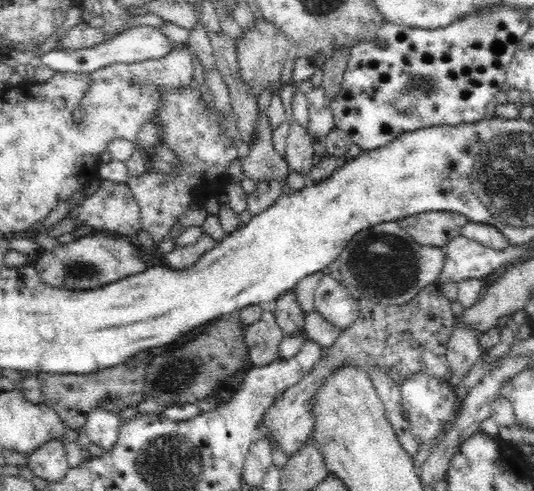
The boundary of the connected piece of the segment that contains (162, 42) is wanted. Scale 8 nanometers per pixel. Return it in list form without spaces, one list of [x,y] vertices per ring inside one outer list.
[[[135,26],[115,36],[111,41],[92,48],[77,50],[53,49],[40,57],[41,63],[57,72],[92,73],[113,64],[134,64],[145,60],[161,59],[174,50],[172,40],[159,29],[151,26]]]

